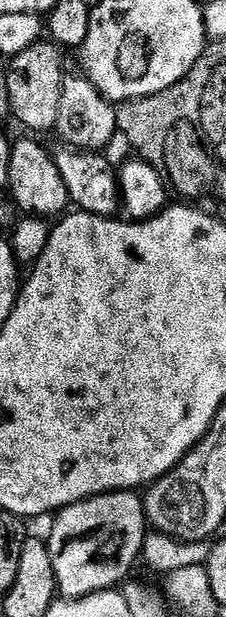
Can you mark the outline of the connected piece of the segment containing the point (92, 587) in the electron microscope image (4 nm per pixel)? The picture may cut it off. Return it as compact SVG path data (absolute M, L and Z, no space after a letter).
M136 490L108 491L106 495L96 495L84 499L82 503L72 503L70 507L62 507L53 521L53 532L47 538L49 560L57 578L57 590L66 600L81 599L85 595L94 595L97 591L114 590L126 582L124 579L128 577L133 562L137 563L142 558L147 520L145 504Z

